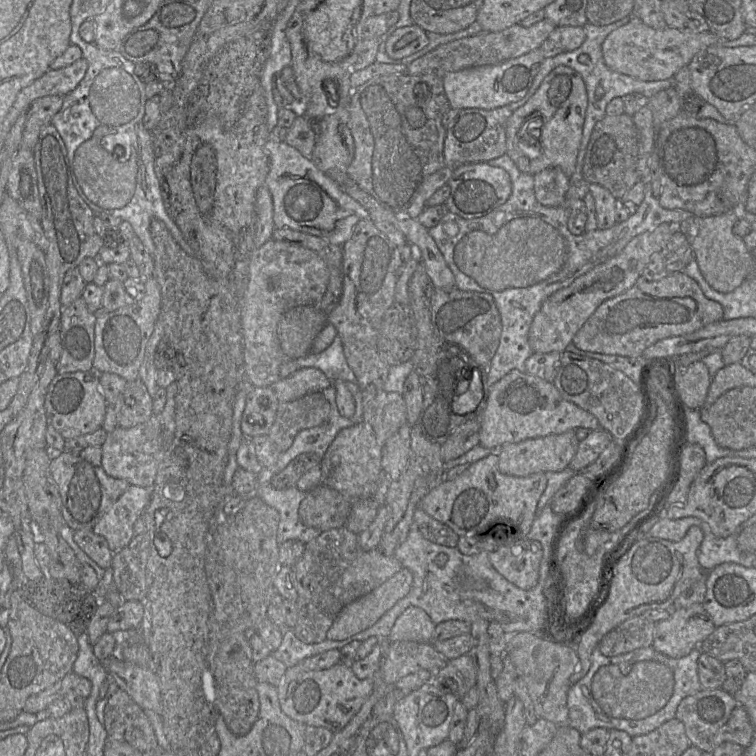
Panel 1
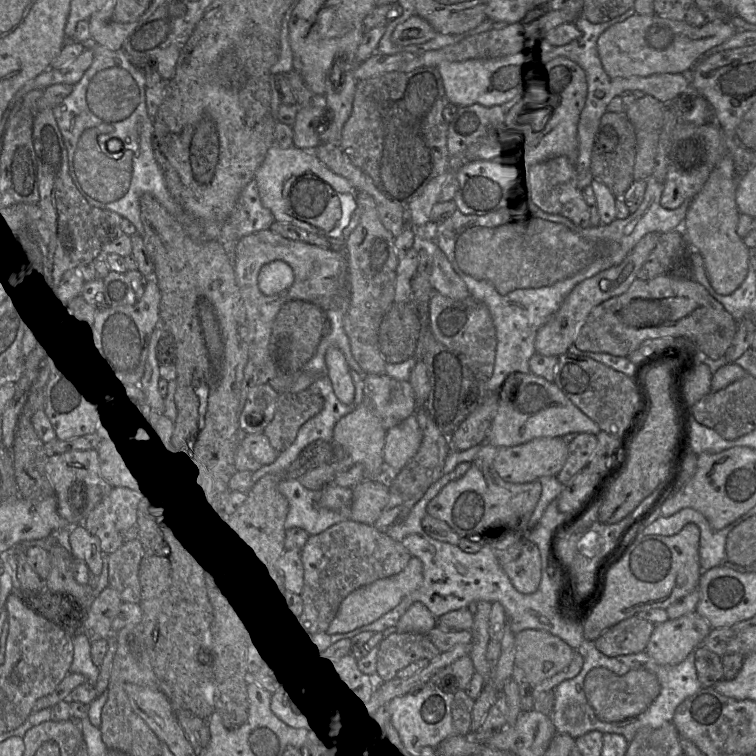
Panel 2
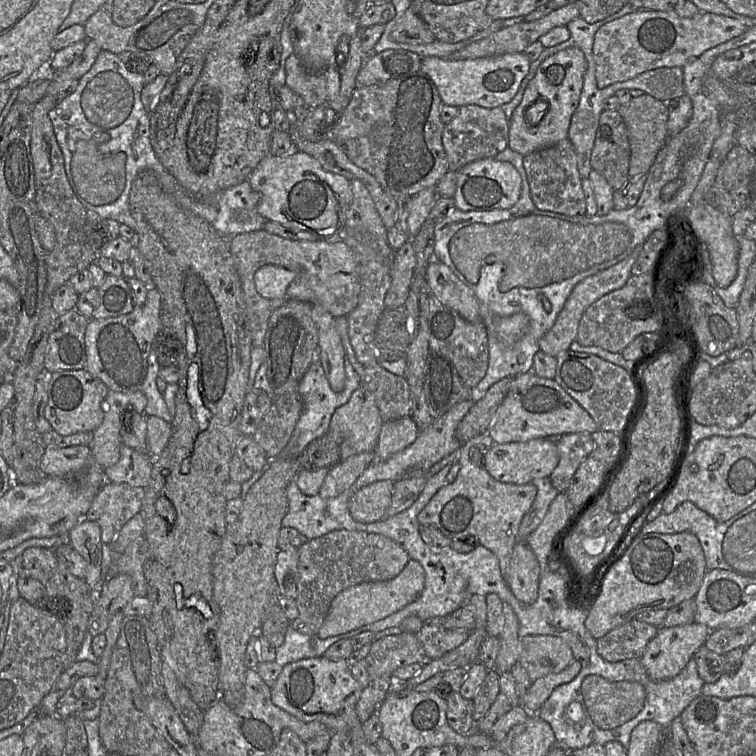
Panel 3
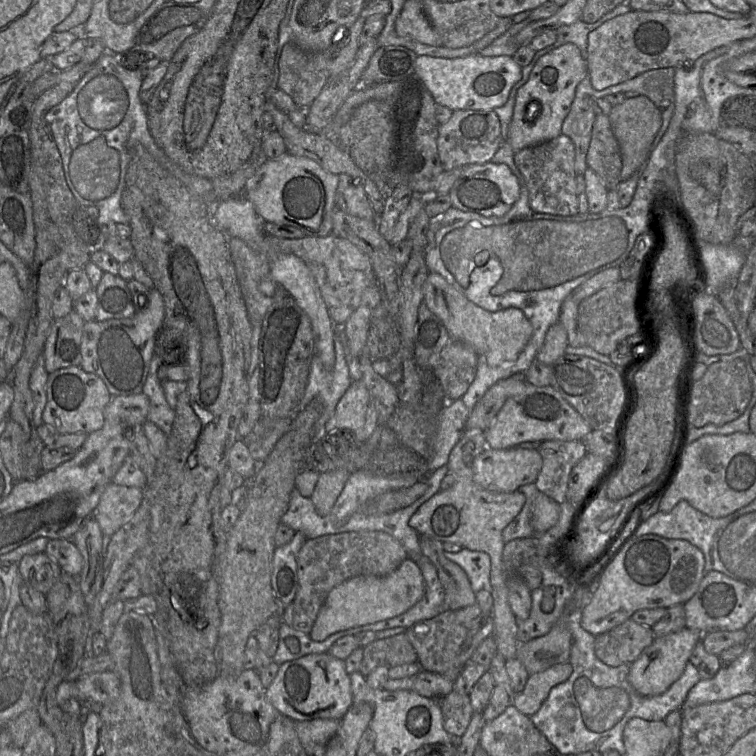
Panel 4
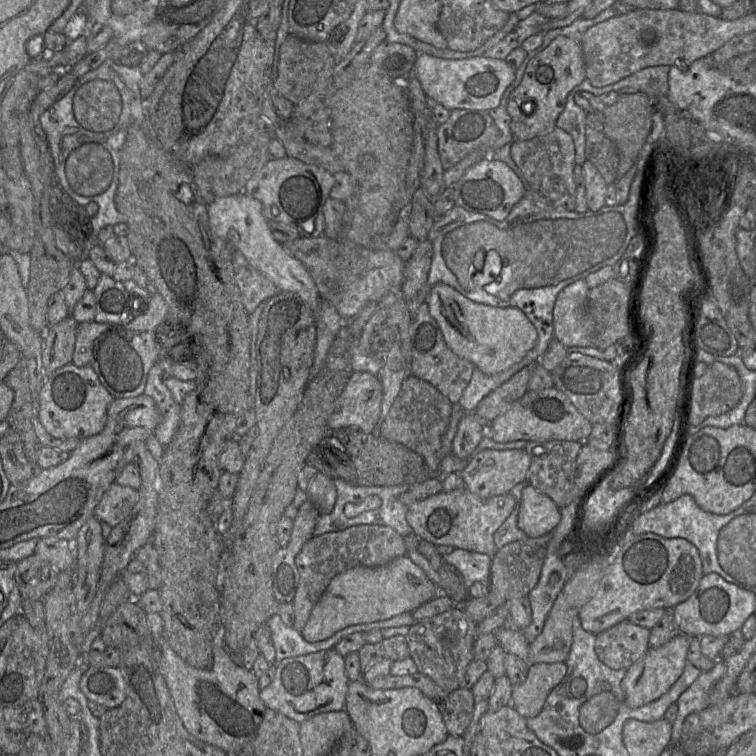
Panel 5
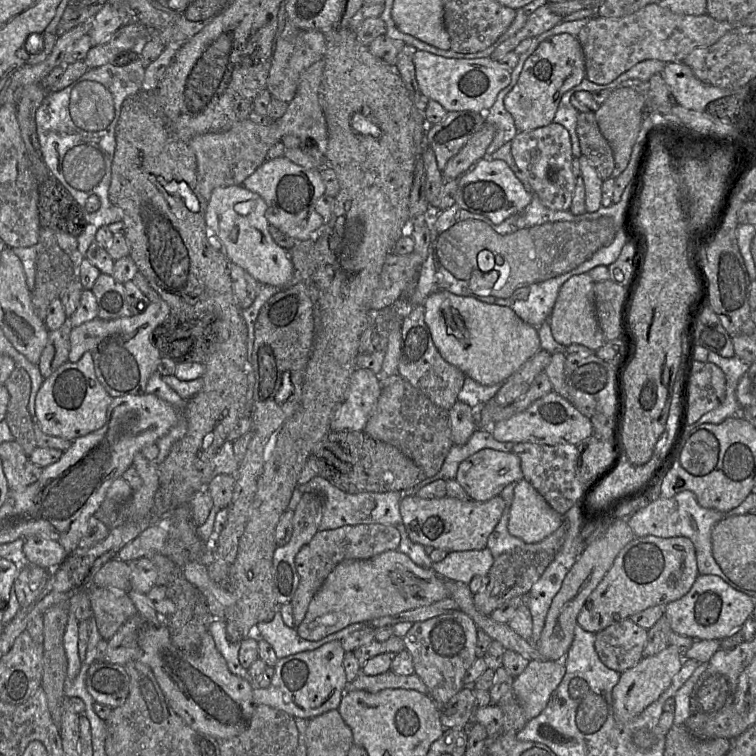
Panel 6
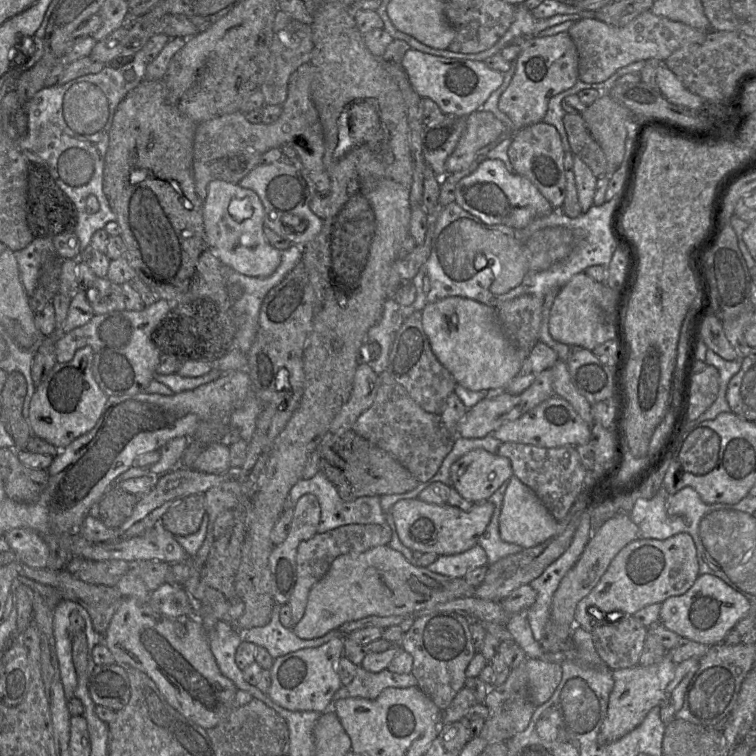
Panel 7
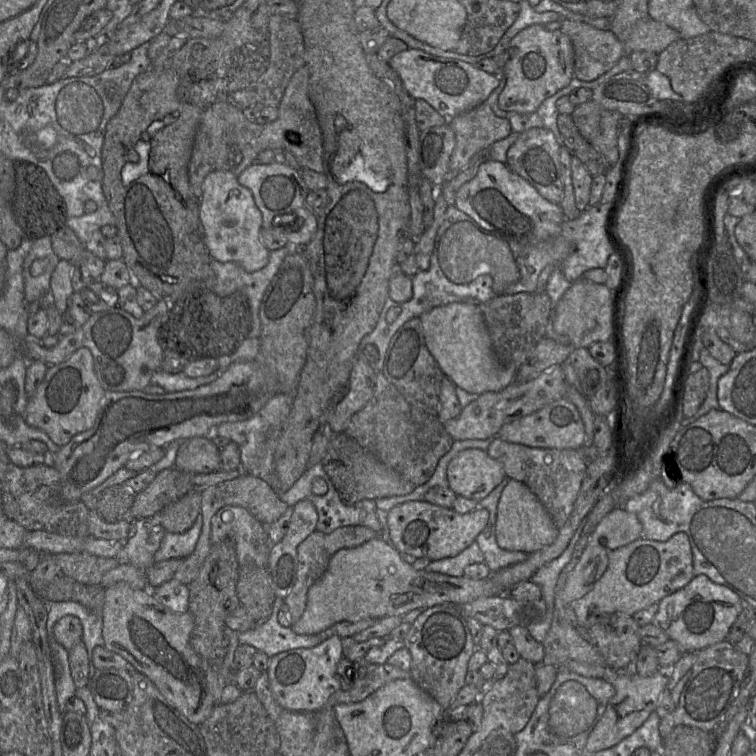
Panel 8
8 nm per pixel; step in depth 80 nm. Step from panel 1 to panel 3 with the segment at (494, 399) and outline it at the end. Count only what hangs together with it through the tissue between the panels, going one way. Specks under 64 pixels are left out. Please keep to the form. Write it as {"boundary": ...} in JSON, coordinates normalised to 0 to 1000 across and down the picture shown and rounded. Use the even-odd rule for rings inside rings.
{"boundary":[[[706,493],[679,499],[672,520],[660,537],[644,573],[653,587],[693,586],[710,579],[724,581],[758,573],[784,574],[792,569],[783,552],[758,526],[755,526],[733,501],[716,500]]]}

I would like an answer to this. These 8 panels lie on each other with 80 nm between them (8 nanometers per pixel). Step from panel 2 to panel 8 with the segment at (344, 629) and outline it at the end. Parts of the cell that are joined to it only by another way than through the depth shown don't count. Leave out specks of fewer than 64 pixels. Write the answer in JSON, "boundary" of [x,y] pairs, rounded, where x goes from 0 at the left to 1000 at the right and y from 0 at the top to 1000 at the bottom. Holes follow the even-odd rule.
{"boundary":[[[500,710],[470,725],[451,726],[439,735],[427,762],[410,776],[405,806],[386,832],[396,840],[415,840],[438,832],[451,821],[533,816],[548,806],[585,799],[608,800],[656,787],[671,786],[663,784],[648,763],[630,767],[563,753],[552,754],[532,739],[517,717]]]}

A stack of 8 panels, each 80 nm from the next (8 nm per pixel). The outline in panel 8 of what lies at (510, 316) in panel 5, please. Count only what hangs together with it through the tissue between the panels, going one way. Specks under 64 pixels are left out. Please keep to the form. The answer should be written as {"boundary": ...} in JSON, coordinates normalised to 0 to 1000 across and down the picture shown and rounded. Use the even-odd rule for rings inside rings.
{"boundary":[[[601,399],[560,414],[556,422],[567,466],[603,512],[636,522],[663,517],[680,505],[685,489],[669,484],[656,471],[634,403]]]}

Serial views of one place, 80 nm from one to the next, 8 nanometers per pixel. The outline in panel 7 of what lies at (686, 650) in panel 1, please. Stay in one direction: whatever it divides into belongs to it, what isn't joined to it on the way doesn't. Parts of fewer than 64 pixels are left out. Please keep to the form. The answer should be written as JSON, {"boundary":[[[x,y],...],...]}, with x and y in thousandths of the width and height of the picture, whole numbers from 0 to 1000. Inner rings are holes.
{"boundary":[[[882,866],[860,881],[845,878],[835,884],[811,886],[812,909],[806,922],[802,950],[790,972],[792,985],[807,984],[841,963],[857,942],[873,933],[881,918],[881,907],[890,898],[894,878]]]}

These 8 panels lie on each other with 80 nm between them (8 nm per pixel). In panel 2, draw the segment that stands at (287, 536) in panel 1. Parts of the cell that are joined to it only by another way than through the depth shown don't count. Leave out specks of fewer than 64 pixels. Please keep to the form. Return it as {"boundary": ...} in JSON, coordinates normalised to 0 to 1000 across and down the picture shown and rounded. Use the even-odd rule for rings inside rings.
{"boundary":[[[373,634],[368,647],[381,664],[377,701],[397,698],[415,709],[460,687],[459,679],[421,672],[422,649],[405,647],[394,635]]]}

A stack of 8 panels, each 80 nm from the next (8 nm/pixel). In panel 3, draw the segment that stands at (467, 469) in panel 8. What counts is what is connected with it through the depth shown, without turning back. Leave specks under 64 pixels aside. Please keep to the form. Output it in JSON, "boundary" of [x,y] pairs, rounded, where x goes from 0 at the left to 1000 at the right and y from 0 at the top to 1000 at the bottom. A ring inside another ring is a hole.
{"boundary":[[[705,581],[693,586],[653,587],[642,603],[642,619],[659,638],[693,642],[709,634],[724,632],[739,611],[734,585],[725,581]]]}

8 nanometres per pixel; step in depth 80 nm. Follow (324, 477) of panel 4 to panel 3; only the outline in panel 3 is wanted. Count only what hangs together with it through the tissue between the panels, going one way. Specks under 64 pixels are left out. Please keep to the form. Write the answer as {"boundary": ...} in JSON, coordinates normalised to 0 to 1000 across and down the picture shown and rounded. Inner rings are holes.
{"boundary":[[[491,599],[467,602],[438,618],[423,646],[422,656],[429,660],[443,659],[463,649],[483,619],[496,610]]]}

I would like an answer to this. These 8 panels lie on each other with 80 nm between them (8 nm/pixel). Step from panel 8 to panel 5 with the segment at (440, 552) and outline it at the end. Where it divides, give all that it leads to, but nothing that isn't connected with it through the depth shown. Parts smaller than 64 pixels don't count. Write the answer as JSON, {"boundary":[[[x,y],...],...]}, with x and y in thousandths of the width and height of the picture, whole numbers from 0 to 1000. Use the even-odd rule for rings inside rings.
{"boundary":[[[614,646],[594,652],[585,649],[545,665],[538,672],[537,687],[546,706],[556,714],[577,722],[598,722],[644,733],[652,739],[659,729],[652,713],[653,705],[673,684],[683,667],[683,660],[675,652],[640,660]]]}

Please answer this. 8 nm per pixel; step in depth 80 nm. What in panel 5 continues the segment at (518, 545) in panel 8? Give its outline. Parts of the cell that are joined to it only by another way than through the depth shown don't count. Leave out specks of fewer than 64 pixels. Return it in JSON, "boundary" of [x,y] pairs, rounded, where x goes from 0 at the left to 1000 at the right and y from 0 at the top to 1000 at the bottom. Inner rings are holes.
{"boundary":[[[704,642],[690,648],[684,694],[698,712],[712,712],[730,704],[742,689],[742,676],[734,664]]]}

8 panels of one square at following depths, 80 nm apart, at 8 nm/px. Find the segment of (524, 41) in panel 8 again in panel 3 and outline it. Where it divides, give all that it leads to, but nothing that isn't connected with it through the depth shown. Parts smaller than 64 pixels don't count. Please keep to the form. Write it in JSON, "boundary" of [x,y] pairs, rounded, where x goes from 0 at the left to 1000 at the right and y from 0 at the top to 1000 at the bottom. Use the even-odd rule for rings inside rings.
{"boundary":[[[751,62],[721,78],[696,116],[688,138],[673,160],[672,194],[694,206],[725,196],[751,183],[758,149],[766,139],[776,81],[763,62]],[[712,134],[724,136],[724,146],[710,164],[698,161],[698,144]]]}

